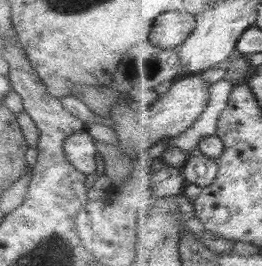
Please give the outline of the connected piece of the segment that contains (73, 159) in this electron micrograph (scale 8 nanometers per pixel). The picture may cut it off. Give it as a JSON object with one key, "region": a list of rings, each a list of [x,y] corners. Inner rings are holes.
{"region":[[[83,132],[67,136],[63,140],[63,153],[73,169],[81,174],[91,174],[95,170],[95,146],[91,136],[83,136]]]}

